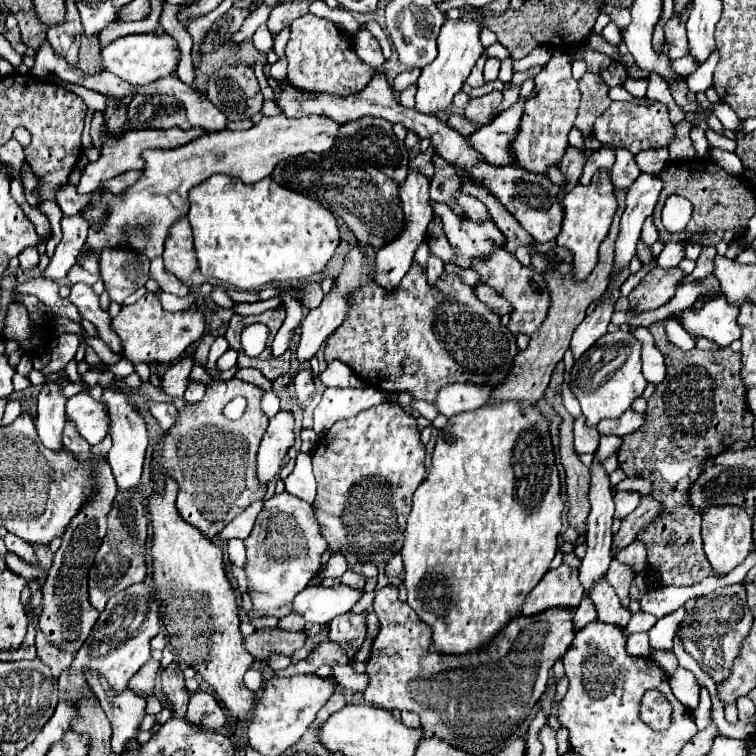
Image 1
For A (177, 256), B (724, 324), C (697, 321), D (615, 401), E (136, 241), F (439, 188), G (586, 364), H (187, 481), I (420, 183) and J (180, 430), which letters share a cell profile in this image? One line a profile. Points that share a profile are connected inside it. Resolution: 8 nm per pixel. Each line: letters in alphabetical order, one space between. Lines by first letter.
A
B C
D G
E
F
H J
I

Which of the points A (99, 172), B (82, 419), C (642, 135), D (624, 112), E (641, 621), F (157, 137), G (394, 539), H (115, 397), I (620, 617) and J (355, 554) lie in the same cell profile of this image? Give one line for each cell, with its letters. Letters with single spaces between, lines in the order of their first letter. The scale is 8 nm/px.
A F
B
C D
E
G J
H
I

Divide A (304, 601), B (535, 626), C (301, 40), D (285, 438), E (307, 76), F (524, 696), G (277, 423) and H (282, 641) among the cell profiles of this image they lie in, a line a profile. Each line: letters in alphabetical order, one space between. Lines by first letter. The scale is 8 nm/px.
A
B F
C E
D G
H

